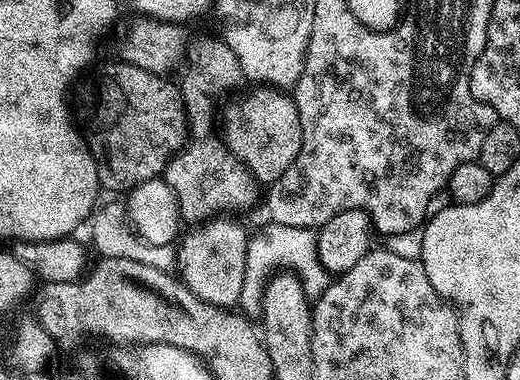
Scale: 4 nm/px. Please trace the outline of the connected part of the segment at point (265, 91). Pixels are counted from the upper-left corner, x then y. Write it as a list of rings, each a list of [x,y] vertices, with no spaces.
[[[256,86],[235,107],[227,119],[225,138],[230,151],[251,171],[260,185],[270,185],[293,165],[297,153],[301,153],[301,117],[297,113],[294,98],[286,90]]]

